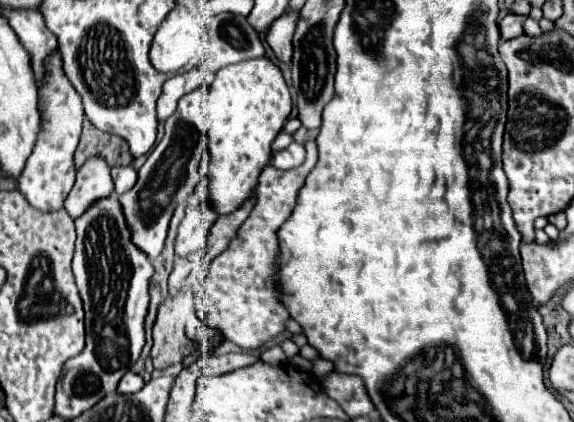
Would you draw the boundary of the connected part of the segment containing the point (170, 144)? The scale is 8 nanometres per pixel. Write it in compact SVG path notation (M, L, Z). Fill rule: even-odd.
M202 85L178 101L178 109L168 117L164 125L164 137L140 167L136 185L118 197L134 245L138 245L138 249L142 249L150 259L156 259L164 251L168 223L174 215L174 209L180 205L180 201L188 201L196 187L206 179L206 171L202 167L202 155L208 151L210 131L210 119L202 113L206 89L208 87Z

